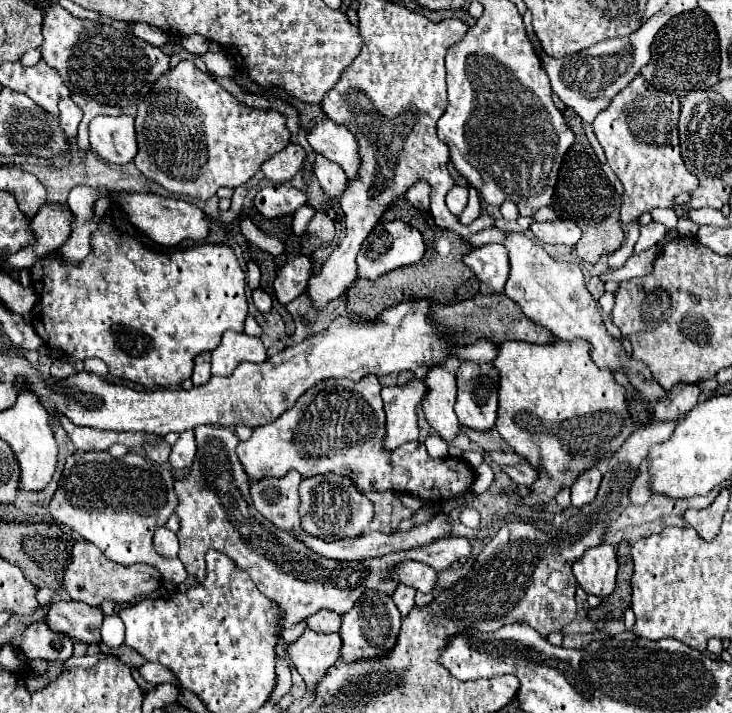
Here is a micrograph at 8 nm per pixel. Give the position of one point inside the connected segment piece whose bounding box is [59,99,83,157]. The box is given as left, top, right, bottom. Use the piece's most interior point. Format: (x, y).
(70, 114)

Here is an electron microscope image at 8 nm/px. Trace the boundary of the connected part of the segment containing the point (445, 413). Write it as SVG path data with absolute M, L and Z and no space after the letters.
M431 367L427 373L427 385L431 391L423 401L423 411L429 425L445 439L451 441L459 435L461 425L455 415L455 399L457 399L457 385L455 375L443 367Z

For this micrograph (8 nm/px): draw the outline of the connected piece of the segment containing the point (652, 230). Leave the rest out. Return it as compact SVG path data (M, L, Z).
M657 221L641 227L641 235L639 235L639 239L637 239L635 247L633 247L633 253L639 255L639 253L647 251L649 247L657 245L665 237L665 231L667 231L667 227L661 225L661 223L657 223Z

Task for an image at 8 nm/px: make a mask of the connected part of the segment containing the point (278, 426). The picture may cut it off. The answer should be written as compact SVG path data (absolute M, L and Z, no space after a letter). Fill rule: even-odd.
M365 375L357 383L349 379L317 383L277 421L255 429L251 439L237 445L247 477L261 481L267 477L279 479L291 469L297 469L301 477L333 471L351 477L361 491L401 491L425 503L443 503L471 493L475 473L461 457L431 459L419 441L405 443L395 451L385 449L385 411L379 391L377 375Z

